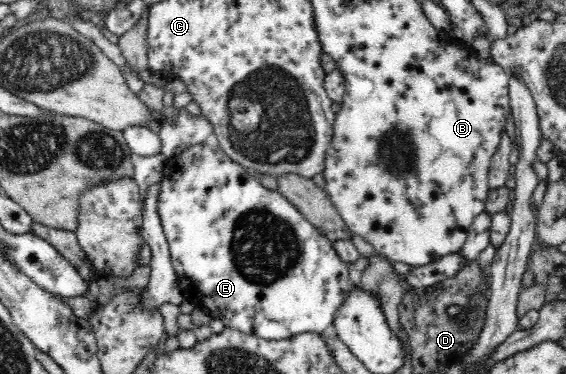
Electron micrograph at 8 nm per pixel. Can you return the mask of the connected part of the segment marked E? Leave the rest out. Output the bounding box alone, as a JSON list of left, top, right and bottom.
[158,142,354,340]

